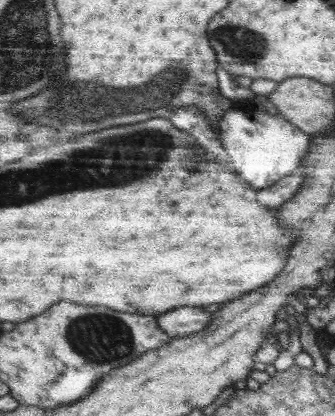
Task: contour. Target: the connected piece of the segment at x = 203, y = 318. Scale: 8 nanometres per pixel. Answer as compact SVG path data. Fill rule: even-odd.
M183 307L156 315L160 330L172 338L201 333L211 321L213 313L203 307Z

